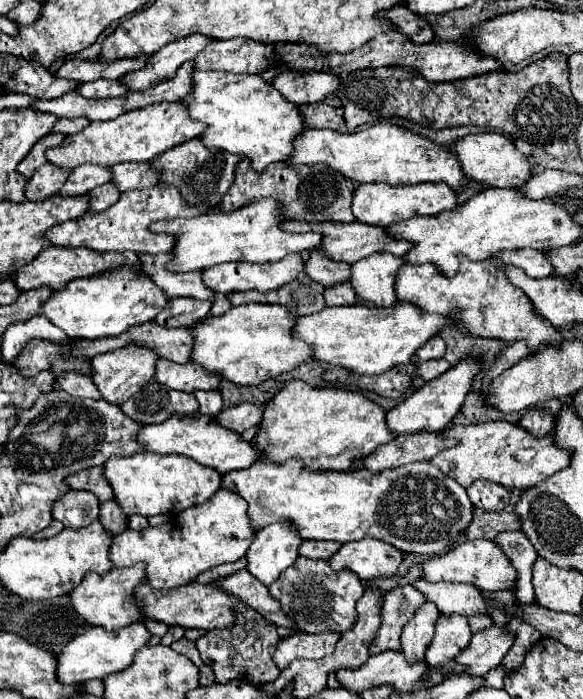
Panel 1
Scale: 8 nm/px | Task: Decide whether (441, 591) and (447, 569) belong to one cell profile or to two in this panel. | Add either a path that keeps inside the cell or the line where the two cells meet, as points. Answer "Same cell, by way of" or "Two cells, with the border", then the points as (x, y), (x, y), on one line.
Two cells, with the border (420, 579), (431, 583), (442, 581), (460, 583), (461, 585), (472, 585), (475, 589), (478, 589), (482, 592)

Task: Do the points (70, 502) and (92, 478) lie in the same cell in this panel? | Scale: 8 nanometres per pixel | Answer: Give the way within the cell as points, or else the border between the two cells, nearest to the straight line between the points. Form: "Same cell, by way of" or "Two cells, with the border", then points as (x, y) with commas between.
Two cells, with the border (71, 489), (77, 491), (88, 491), (89, 493), (95, 494), (96, 498), (101, 503)

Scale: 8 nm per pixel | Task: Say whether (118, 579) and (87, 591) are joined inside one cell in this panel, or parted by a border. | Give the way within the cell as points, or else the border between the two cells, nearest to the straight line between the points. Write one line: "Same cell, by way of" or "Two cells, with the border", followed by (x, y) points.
Same cell, by way of (105, 587)

